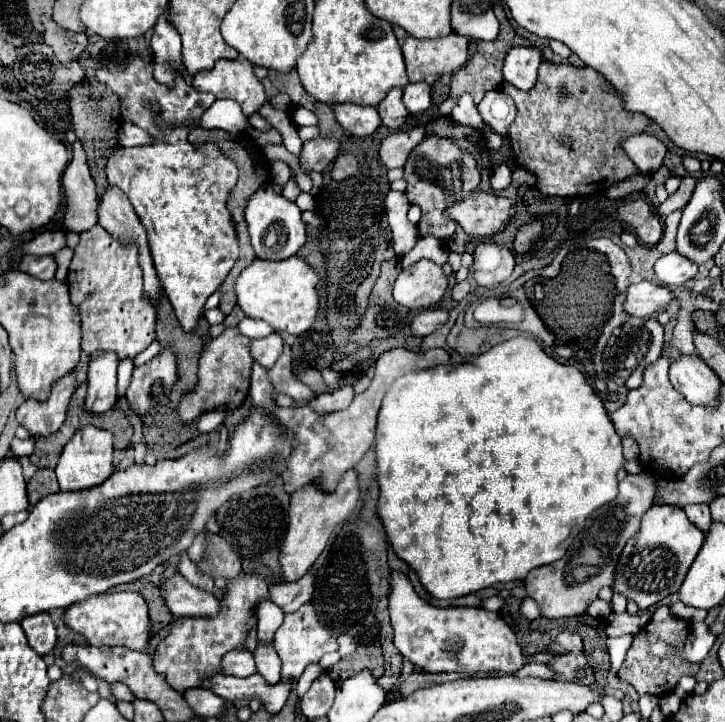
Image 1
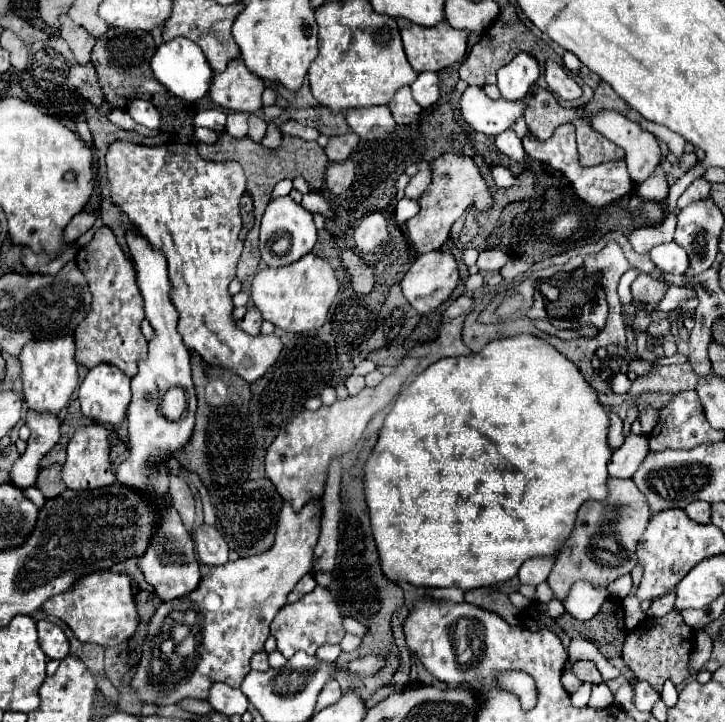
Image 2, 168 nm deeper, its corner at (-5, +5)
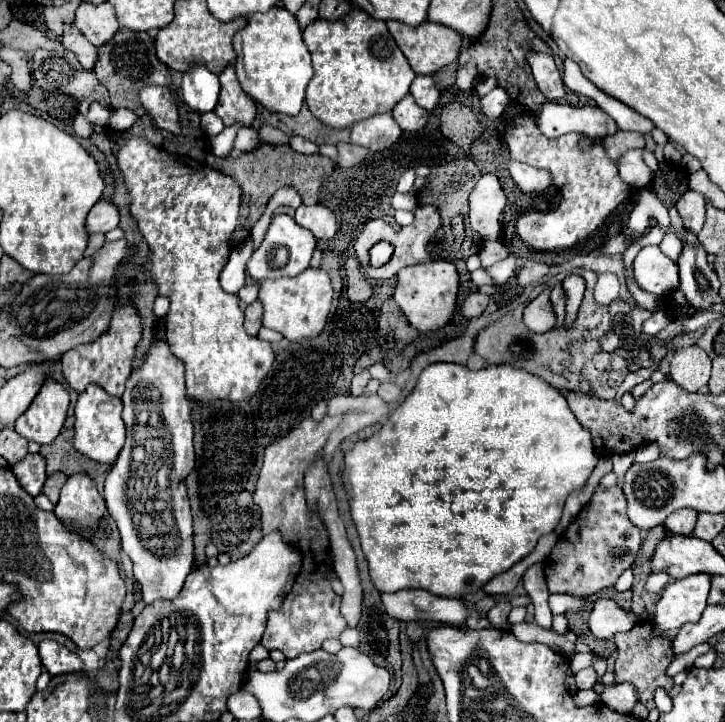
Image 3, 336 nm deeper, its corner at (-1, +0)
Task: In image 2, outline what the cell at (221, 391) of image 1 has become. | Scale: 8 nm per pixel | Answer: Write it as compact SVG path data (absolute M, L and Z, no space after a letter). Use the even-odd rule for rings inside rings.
M251 307L251 309L245 313L245 317L239 321L239 327L241 327L243 331L247 331L247 333L259 335L261 323L263 323L263 319L261 319L261 313L259 313L259 309Z

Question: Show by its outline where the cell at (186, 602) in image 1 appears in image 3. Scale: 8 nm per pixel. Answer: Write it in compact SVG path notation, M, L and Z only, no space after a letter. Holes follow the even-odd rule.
M155 338L151 342L143 364L131 372L127 380L127 390L121 400L127 438L115 460L115 466L107 474L103 496L107 502L107 510L119 528L121 550L133 562L135 582L141 588L142 600L148 605L161 598L173 600L181 592L185 578L193 568L193 524L185 488L185 478L195 466L193 420L185 388L185 366L177 356L171 354L165 338Z

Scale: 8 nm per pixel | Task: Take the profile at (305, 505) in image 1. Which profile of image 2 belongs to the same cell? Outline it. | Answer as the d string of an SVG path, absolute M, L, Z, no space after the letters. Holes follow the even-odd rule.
M319 501L307 503L297 515L285 503L269 551L213 567L187 597L161 603L149 619L143 655L131 679L139 701L143 705L177 705L183 699L207 701L207 693L217 681L239 687L251 671L251 655L259 653L269 637L273 617L283 609L297 581L313 567L319 525Z

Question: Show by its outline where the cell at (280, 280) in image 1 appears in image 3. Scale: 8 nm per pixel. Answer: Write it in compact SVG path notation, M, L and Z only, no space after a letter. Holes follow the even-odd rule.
M307 268L299 276L263 280L259 288L259 302L263 304L263 326L281 332L287 340L299 342L317 336L327 320L333 300L333 286L323 268Z

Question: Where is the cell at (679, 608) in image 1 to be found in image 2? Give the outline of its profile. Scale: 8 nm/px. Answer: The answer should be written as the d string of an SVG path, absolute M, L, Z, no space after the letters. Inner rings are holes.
M667 593L667 595L663 595L663 597L657 597L657 599L651 603L647 615L649 615L649 617L665 617L669 611L675 609L673 603L675 603L675 593Z

